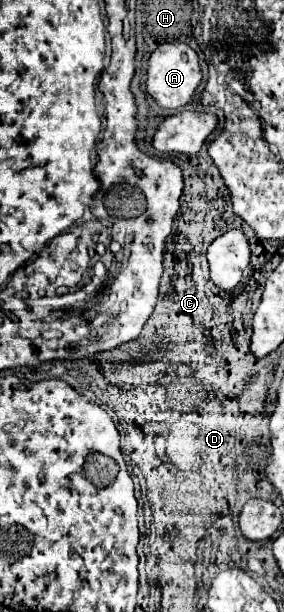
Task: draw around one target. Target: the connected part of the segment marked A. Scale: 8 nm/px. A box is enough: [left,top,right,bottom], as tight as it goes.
[146,42,202,110]

